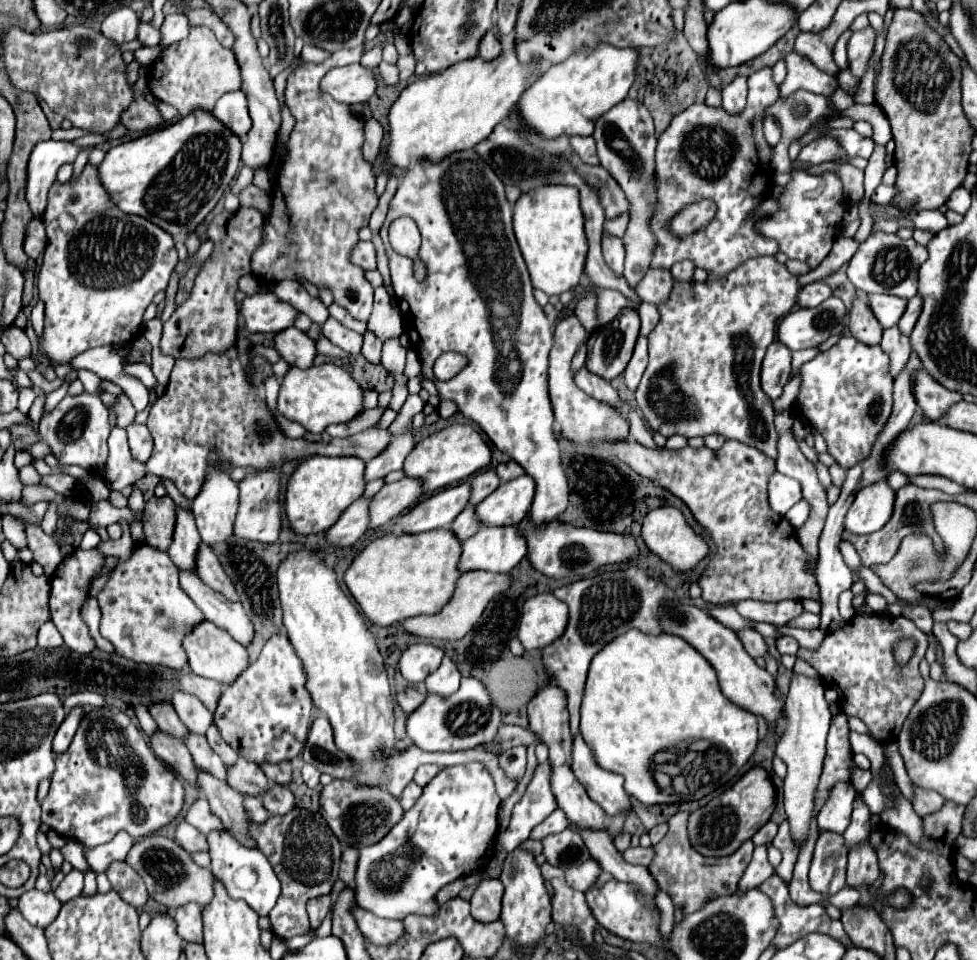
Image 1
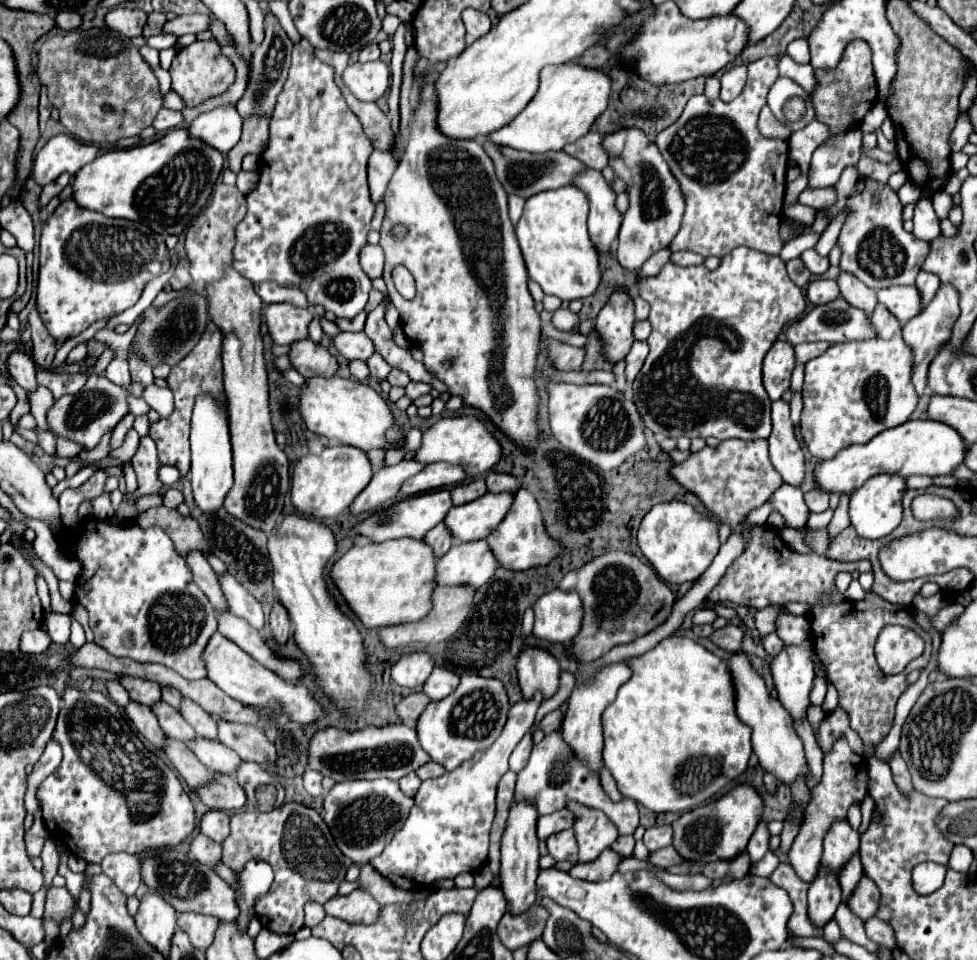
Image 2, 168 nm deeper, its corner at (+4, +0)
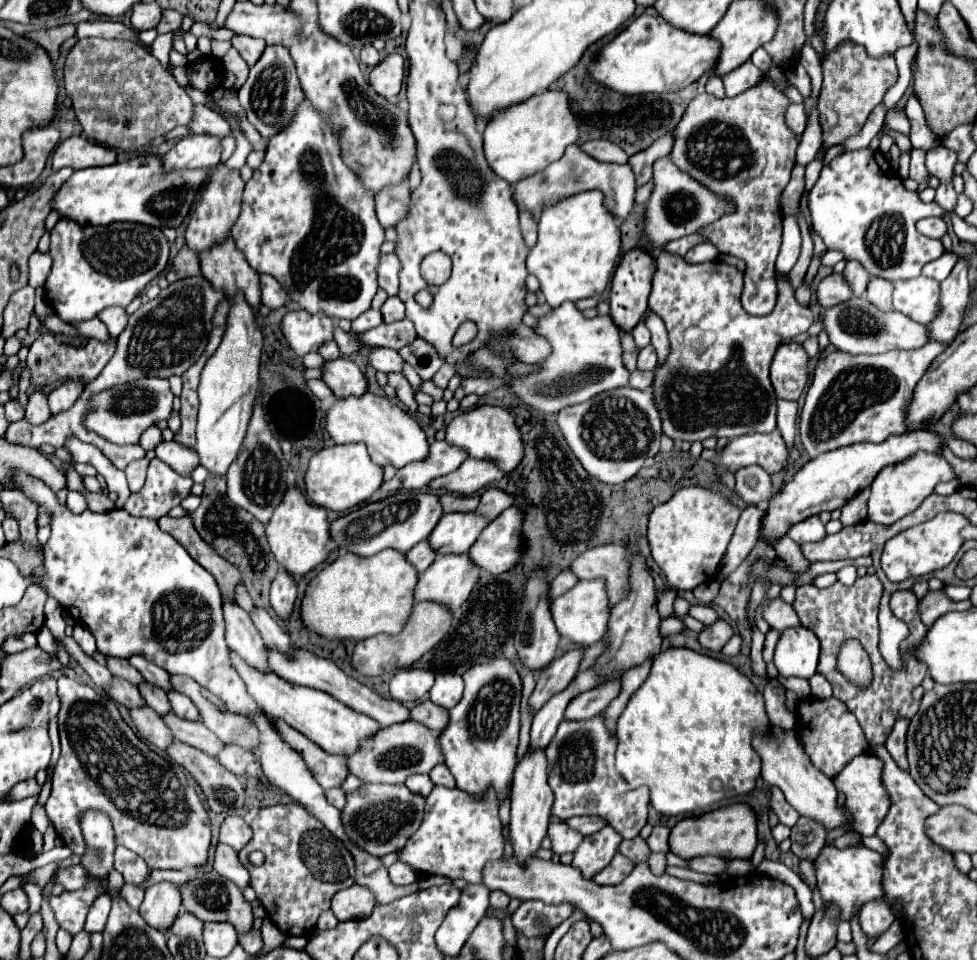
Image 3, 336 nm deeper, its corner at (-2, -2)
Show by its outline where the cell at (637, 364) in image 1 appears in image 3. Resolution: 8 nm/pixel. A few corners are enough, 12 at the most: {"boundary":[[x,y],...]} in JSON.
{"boundary":[[652,345],[640,349],[638,371],[654,371],[656,349]]}

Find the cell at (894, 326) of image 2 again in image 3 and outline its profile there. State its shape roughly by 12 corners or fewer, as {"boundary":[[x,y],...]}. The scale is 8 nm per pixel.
{"boundary":[[872,279],[866,299],[874,307],[892,311],[892,283]]}

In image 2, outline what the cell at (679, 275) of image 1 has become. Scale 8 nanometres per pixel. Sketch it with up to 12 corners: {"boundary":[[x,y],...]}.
{"boundary":[[690,251],[672,253],[672,263],[682,267],[702,265],[704,257]]}

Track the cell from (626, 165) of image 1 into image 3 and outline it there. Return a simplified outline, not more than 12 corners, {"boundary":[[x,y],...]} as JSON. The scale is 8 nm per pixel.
{"boundary":[[654,163],[642,237],[654,249],[732,209],[680,173]]}

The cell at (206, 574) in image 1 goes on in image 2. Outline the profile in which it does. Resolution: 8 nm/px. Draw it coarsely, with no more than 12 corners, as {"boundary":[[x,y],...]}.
{"boundary":[[222,575],[220,585],[230,611],[258,631],[264,613],[232,575]]}

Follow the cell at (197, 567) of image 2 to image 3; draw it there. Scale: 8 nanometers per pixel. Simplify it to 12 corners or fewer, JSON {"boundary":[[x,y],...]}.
{"boundary":[[224,599],[226,643],[248,665],[270,671],[248,613]]}

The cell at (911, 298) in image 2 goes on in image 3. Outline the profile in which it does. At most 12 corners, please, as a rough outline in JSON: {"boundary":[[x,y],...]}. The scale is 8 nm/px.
{"boundary":[[928,277],[894,283],[894,309],[916,323],[936,317],[940,285]]}

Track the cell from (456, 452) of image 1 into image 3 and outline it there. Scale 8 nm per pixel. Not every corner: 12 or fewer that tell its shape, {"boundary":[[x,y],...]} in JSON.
{"boundary":[[490,405],[454,417],[446,443],[510,473],[524,453],[512,415]]}

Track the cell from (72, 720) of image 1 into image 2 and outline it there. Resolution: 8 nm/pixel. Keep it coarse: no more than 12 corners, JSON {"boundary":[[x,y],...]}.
{"boundary":[[50,741],[26,777],[26,811],[36,813],[40,783],[60,765],[62,749]]}

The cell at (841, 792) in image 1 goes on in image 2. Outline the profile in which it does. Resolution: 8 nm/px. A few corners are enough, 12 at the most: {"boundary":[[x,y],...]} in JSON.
{"boundary":[[836,821],[820,867],[840,873],[858,855],[860,835]]}

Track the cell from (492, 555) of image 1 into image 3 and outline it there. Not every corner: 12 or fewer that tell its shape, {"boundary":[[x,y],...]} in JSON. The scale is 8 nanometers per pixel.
{"boundary":[[438,555],[416,601],[458,609],[480,581],[470,555]]}

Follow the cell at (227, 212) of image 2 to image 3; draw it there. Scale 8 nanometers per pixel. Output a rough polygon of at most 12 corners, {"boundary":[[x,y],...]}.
{"boundary":[[212,169],[188,223],[186,245],[210,251],[230,237],[244,181]]}

